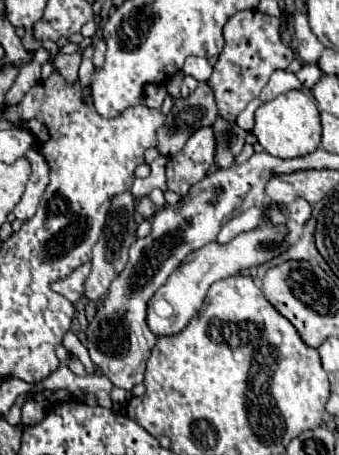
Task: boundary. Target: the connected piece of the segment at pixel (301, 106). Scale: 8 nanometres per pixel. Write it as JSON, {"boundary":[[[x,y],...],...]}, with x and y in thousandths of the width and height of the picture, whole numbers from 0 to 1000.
{"boundary":[[[855,198],[844,207],[814,211],[796,224],[779,224],[755,242],[755,277],[743,295],[761,303],[773,325],[820,347],[879,347],[903,343],[944,321],[950,277],[944,277],[944,246],[926,229],[926,215],[897,198]]]}

